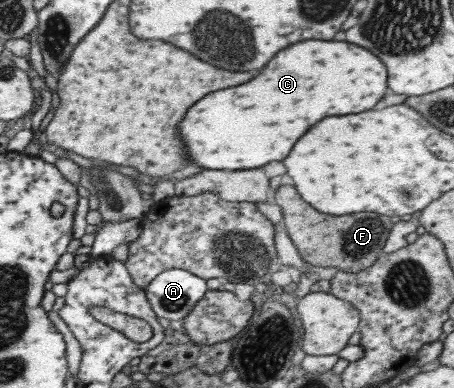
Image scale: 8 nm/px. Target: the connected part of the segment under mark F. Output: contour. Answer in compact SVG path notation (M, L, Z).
M281 185L272 191L270 200L278 205L286 234L300 258L313 266L337 267L345 273L357 273L368 268L380 255L392 223L385 215L362 212L329 216L305 205L291 185Z

